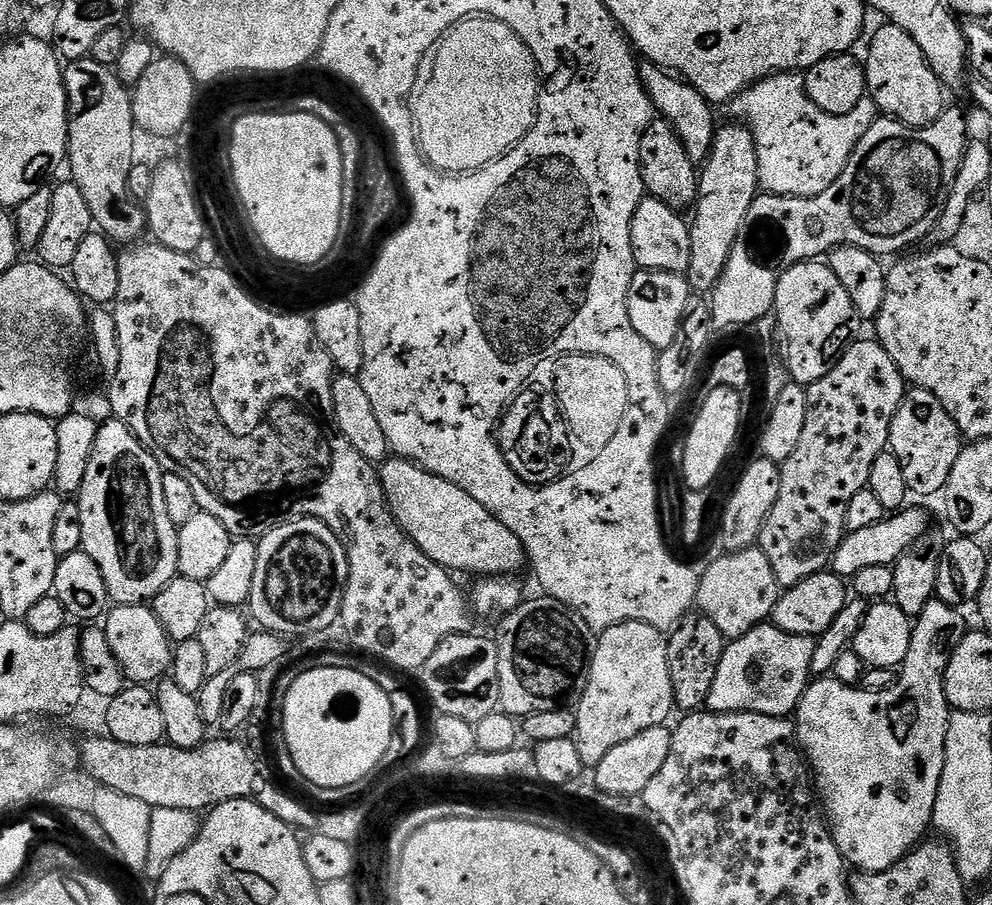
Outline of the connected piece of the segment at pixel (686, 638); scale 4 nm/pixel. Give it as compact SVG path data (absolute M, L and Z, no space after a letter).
M689 614L672 629L667 637L670 682L674 686L675 707L681 713L701 711L707 705L710 686L714 686L714 674L718 674L718 662L726 647L726 638L710 618L702 614Z

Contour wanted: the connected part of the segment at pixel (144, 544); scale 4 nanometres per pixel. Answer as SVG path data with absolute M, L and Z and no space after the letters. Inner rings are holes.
M108 418L96 430L94 450L90 466L86 466L86 478L78 493L82 514L82 550L102 570L109 601L116 604L143 604L155 601L156 596L178 574L178 526L170 522L166 514L166 502L162 499L160 463L144 449L142 442L121 420Z

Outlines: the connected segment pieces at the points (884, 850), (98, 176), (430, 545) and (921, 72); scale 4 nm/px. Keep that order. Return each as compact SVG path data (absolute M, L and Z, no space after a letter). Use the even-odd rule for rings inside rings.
M935 598L924 607L922 614L915 617L912 625L910 654L906 654L903 664L898 669L896 683L891 684L886 690L865 692L859 686L839 684L831 678L816 678L809 683L808 689L804 691L804 696L800 700L800 706L794 713L798 743L810 765L811 771L814 773L814 788L818 793L819 803L824 809L828 827L832 829L832 841L836 843L838 850L844 855L845 861L853 869L856 867L856 870L861 873L871 874L890 870L899 860L906 858L908 853L913 851L927 837L924 835L930 832L932 828L934 798L938 798L938 782L942 778L942 766L946 754L946 730L948 729L950 715L946 690L944 689L944 675L946 674L946 666L950 662L958 642L962 642L962 638L970 630L970 624L964 621L962 613L963 611L960 608L951 608L946 602Z
M90 58L71 61L64 68L64 85L68 95L68 154L67 167L72 167L71 183L82 190L86 206L90 206L92 223L109 240L120 246L128 246L141 239L146 232L146 212L128 194L128 179L134 163L132 151L136 148L138 129L132 113L132 92L121 82L113 69L102 66Z
M389 458L379 465L380 482L384 485L384 496L388 500L388 508L394 514L394 518L402 526L402 530L409 538L420 547L435 564L451 570L453 573L473 572L476 578L508 578L520 567L525 567L526 553L522 542L498 522L486 510L486 506L474 502L466 490L458 490L454 482L446 482L446 478L438 478L430 474L424 468L413 464L410 460Z
M891 22L881 25L868 44L868 60L863 61L868 96L885 117L899 120L907 128L928 128L944 113L945 85L928 65L918 42L914 42L906 30Z

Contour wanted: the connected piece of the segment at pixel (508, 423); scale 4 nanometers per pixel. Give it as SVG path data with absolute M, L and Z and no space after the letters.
M510 404L501 417L496 437L507 464L527 484L536 487L552 484L571 467L574 457L568 424L560 410L554 406Z

